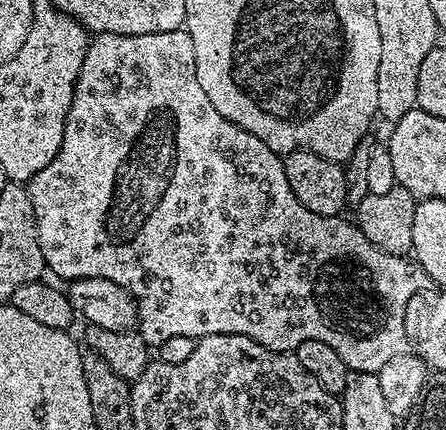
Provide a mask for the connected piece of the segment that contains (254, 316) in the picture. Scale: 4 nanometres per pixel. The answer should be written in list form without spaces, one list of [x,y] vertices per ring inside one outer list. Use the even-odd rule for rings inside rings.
[[[184,27],[175,31],[126,37],[98,33],[90,40],[71,107],[67,111],[63,143],[55,159],[51,159],[43,171],[28,181],[27,188],[31,207],[35,207],[37,238],[45,265],[65,277],[66,282],[98,277],[119,283],[119,287],[126,289],[137,303],[139,332],[150,347],[173,341],[176,337],[200,339],[216,333],[234,333],[255,339],[255,343],[276,353],[288,353],[296,351],[299,343],[307,343],[307,339],[319,339],[319,343],[335,347],[339,359],[343,359],[345,366],[352,372],[375,374],[381,370],[383,363],[406,352],[405,312],[409,309],[409,300],[427,285],[424,270],[408,256],[383,253],[376,249],[352,220],[344,221],[341,215],[315,215],[315,211],[307,211],[307,207],[295,199],[295,191],[291,191],[291,183],[287,183],[284,160],[274,149],[267,147],[263,139],[255,139],[251,131],[243,131],[243,127],[219,115],[211,99],[207,99],[203,87],[199,87],[195,71],[195,43],[191,43],[191,35]]]

